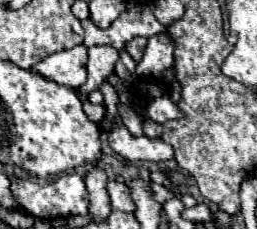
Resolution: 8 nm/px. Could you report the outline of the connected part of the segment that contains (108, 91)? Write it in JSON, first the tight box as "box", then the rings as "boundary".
{"box":[99,81,119,119],"boundary":[[[103,81],[103,85],[99,87],[99,91],[103,93],[103,97],[105,97],[105,103],[107,103],[107,107],[109,107],[109,115],[107,115],[107,119],[115,119],[115,115],[117,115],[117,103],[119,103],[119,97],[117,97],[117,91],[115,91],[115,87],[109,83],[109,81]]]}

